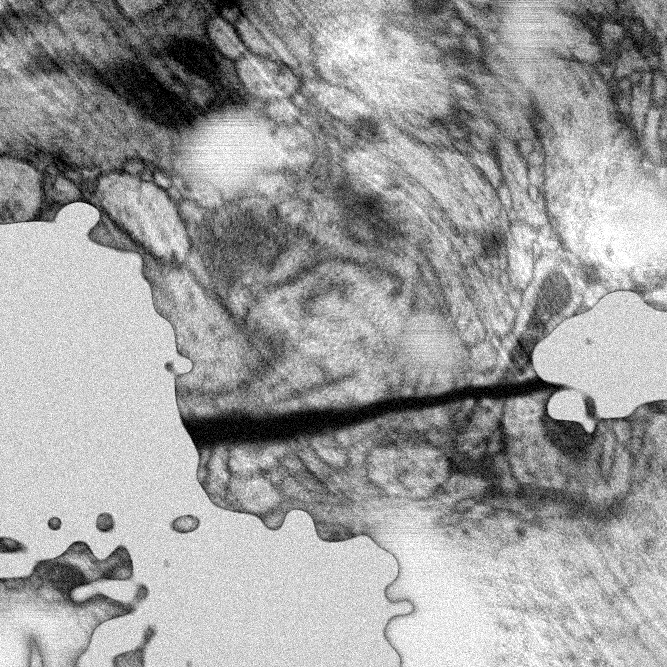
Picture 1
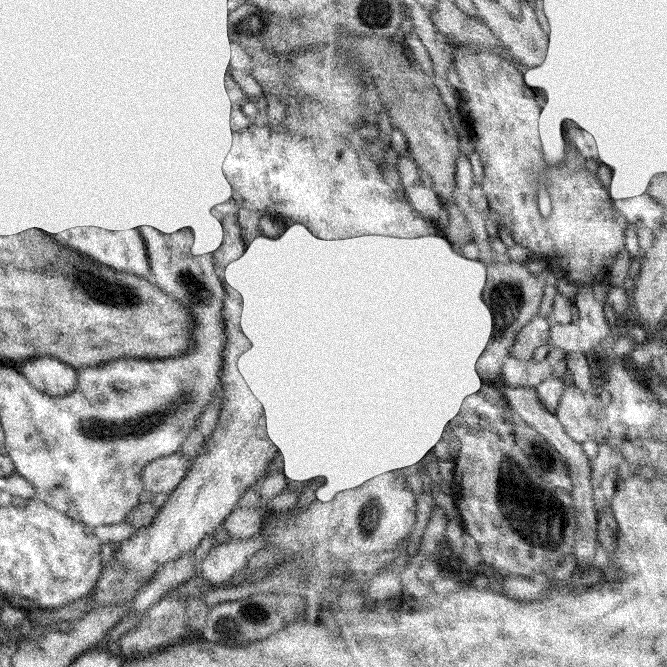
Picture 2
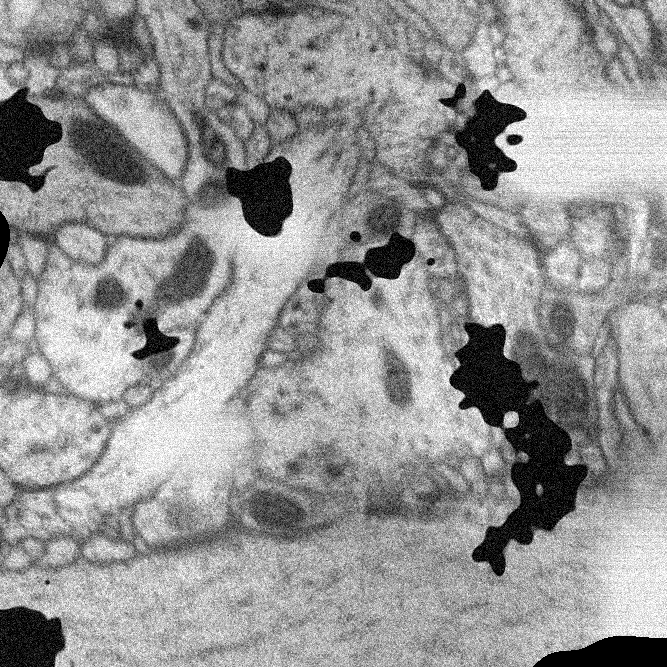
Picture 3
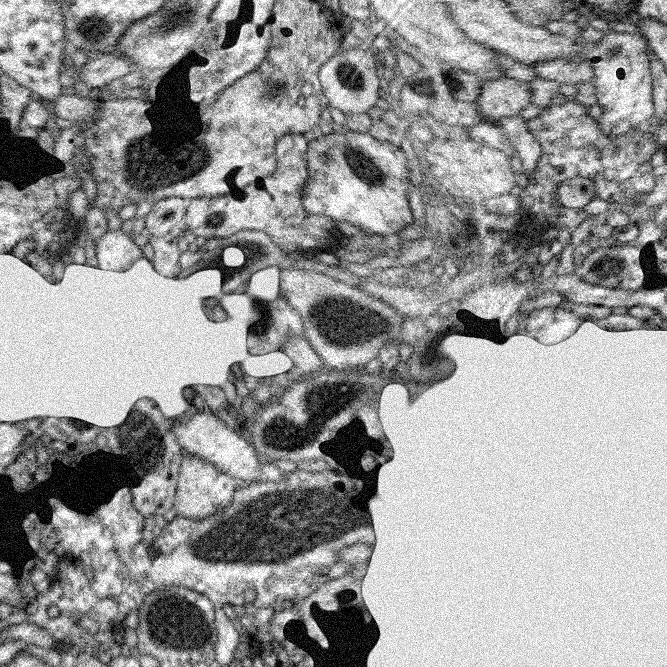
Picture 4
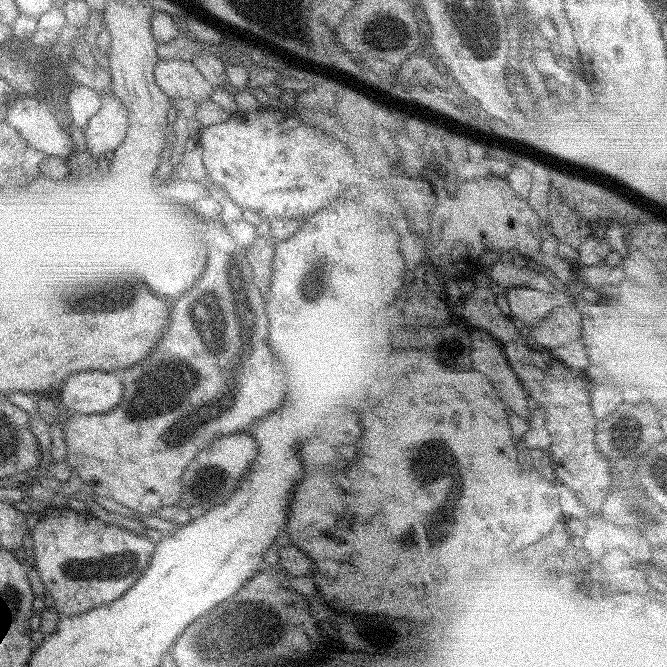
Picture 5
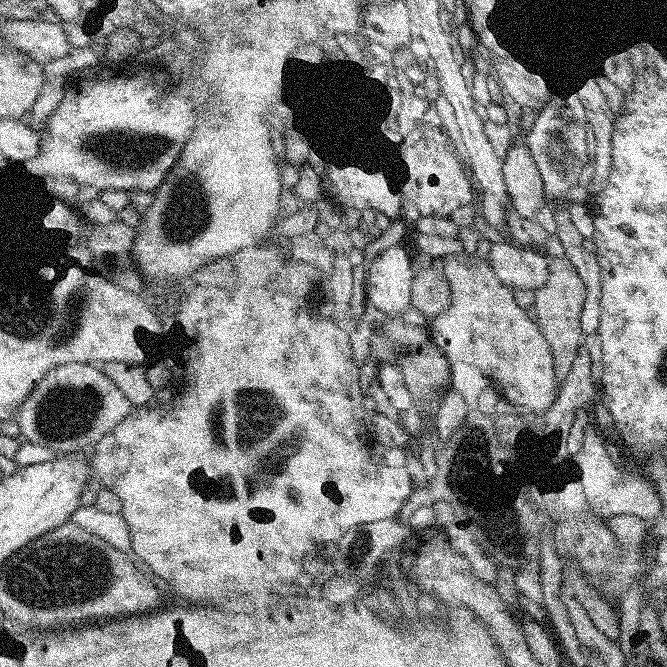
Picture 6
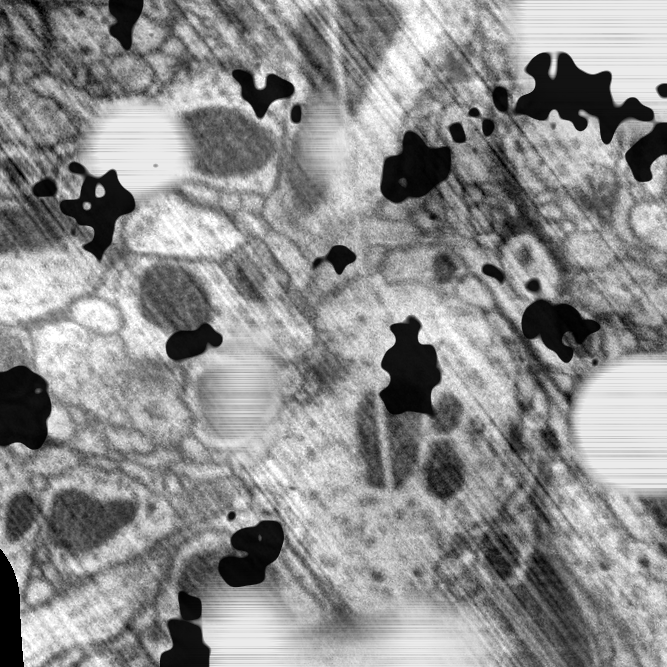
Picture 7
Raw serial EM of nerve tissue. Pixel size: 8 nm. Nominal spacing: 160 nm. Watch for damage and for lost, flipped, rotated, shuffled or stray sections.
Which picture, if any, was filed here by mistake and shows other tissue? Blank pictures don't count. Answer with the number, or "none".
4

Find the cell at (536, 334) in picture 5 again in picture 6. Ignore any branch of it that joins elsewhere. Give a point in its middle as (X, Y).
(431, 292)

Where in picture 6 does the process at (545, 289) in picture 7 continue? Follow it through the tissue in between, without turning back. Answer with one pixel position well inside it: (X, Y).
(389, 284)

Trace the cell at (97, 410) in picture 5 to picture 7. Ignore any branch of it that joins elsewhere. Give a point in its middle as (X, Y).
(99, 317)

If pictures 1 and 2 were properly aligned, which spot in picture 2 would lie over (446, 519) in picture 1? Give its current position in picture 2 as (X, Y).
(402, 579)

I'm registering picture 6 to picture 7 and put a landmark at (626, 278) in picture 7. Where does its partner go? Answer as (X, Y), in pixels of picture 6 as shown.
(495, 327)

